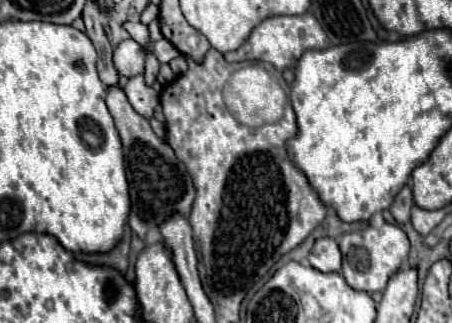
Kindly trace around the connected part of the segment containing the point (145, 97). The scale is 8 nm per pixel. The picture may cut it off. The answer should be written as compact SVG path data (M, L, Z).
M143 76L131 78L129 84L125 86L125 94L127 94L133 110L137 110L145 118L153 116L153 108L159 104L159 92L155 88L147 86L143 82Z

